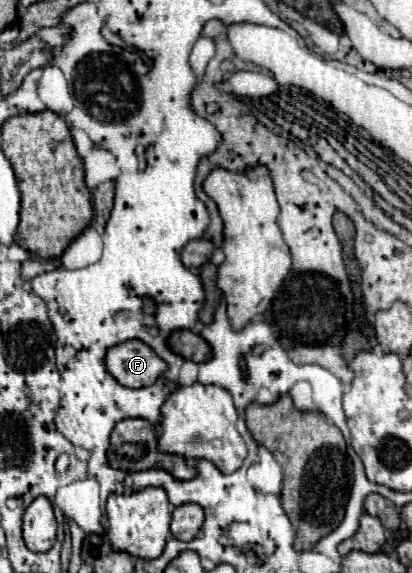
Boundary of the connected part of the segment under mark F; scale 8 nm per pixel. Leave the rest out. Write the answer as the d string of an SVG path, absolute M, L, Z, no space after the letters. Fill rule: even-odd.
M128 340L108 350L106 368L122 386L142 388L154 384L168 364L142 340Z

